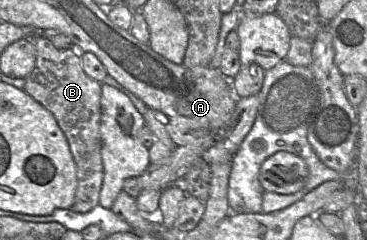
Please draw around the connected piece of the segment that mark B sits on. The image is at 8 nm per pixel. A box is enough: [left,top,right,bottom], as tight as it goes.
[23,33,104,213]

